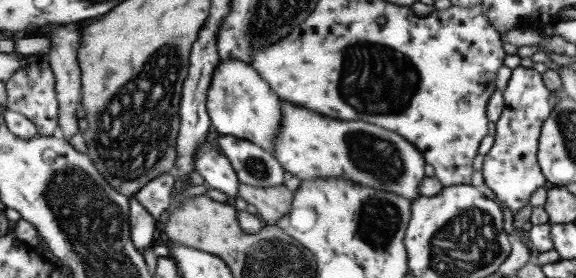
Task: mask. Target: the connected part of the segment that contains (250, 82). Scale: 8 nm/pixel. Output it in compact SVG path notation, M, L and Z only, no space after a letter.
M237 59L221 61L215 69L215 81L209 91L207 111L211 113L215 135L221 137L235 137L249 143L255 143L269 155L273 155L273 139L281 125L281 109L279 109L279 95L271 91L269 83L247 63Z

